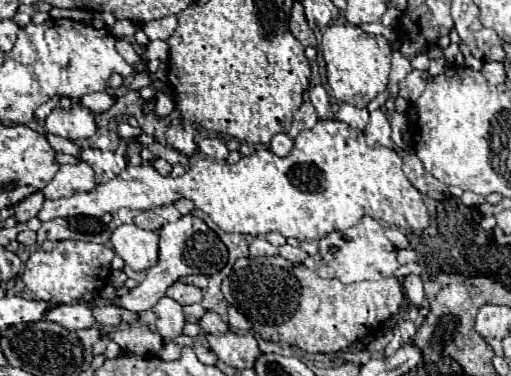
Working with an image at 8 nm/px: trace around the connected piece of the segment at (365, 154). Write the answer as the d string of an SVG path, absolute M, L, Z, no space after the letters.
M320 119L312 129L300 131L300 135L294 139L294 149L286 157L278 157L270 149L260 147L256 153L242 157L236 165L214 159L198 159L182 177L176 179L162 177L150 163L144 161L138 167L126 167L118 177L104 185L96 185L88 193L44 201L36 217L40 221L76 215L102 217L106 213L116 213L122 207L152 209L172 205L180 197L190 199L198 209L208 213L220 229L228 233L248 233L254 237L276 231L284 237L296 237L300 241L322 239L330 231L344 231L352 227L354 223L358 223L358 219L362 219L362 215L370 215L376 221L384 221L388 225L412 231L420 231L430 225L430 215L422 201L422 195L402 173L402 159L396 155L396 151L388 147L368 147L362 131L356 131L336 119Z

